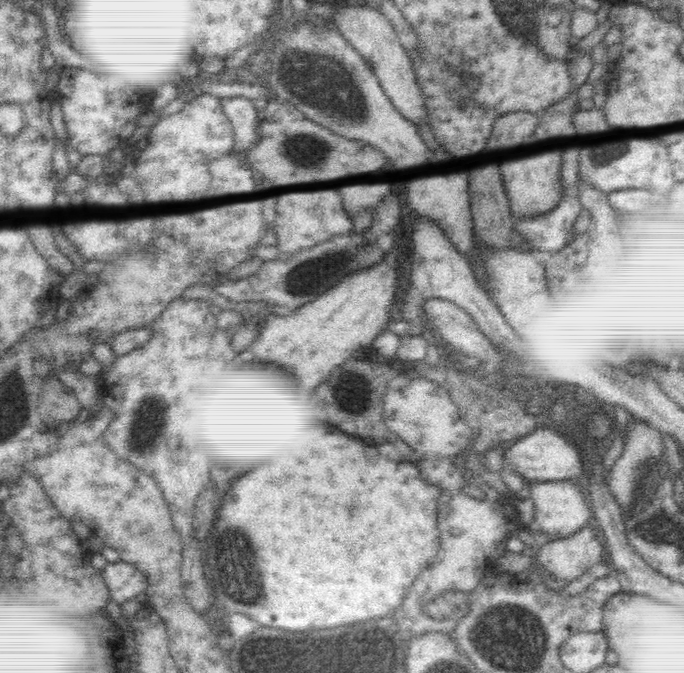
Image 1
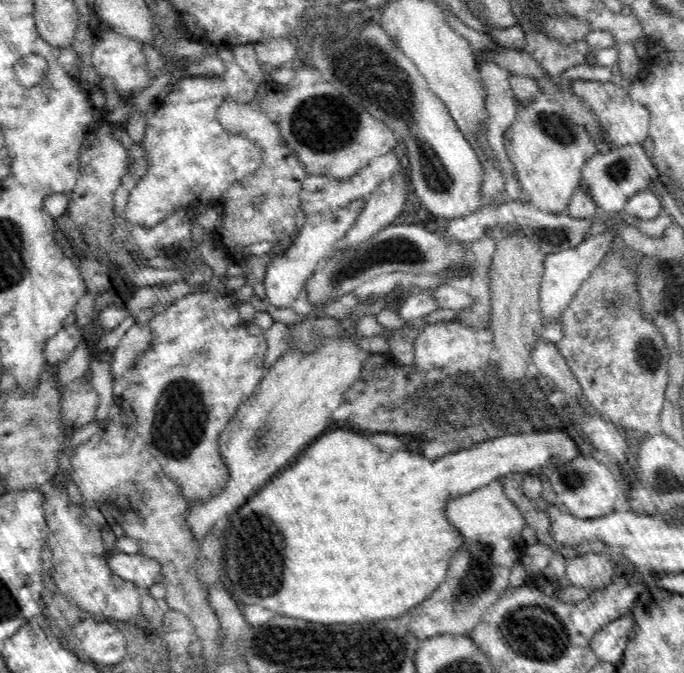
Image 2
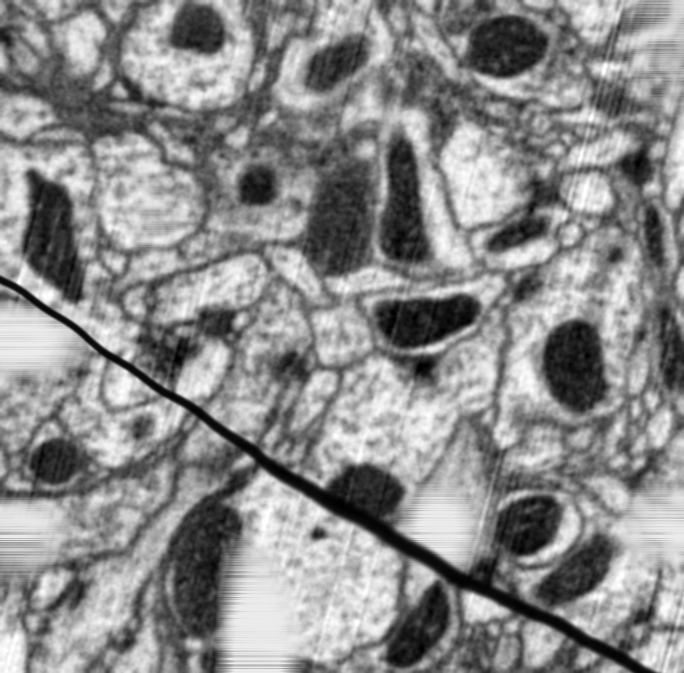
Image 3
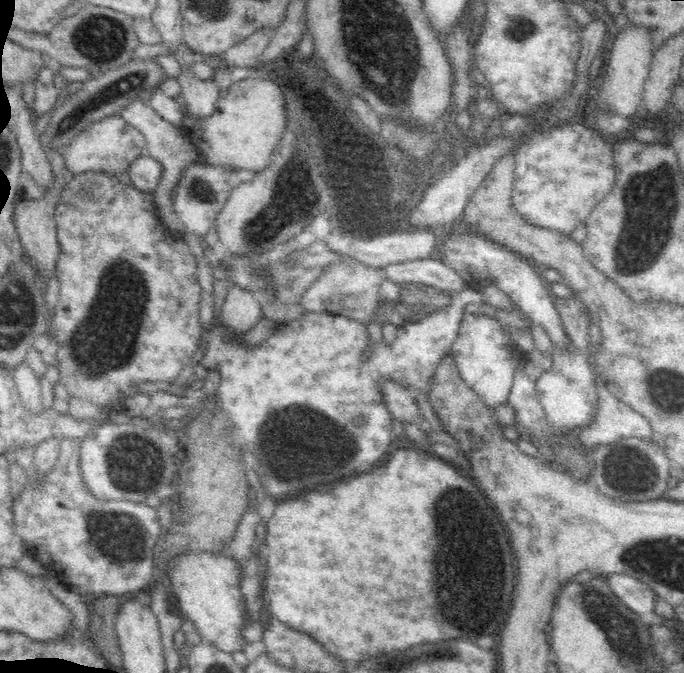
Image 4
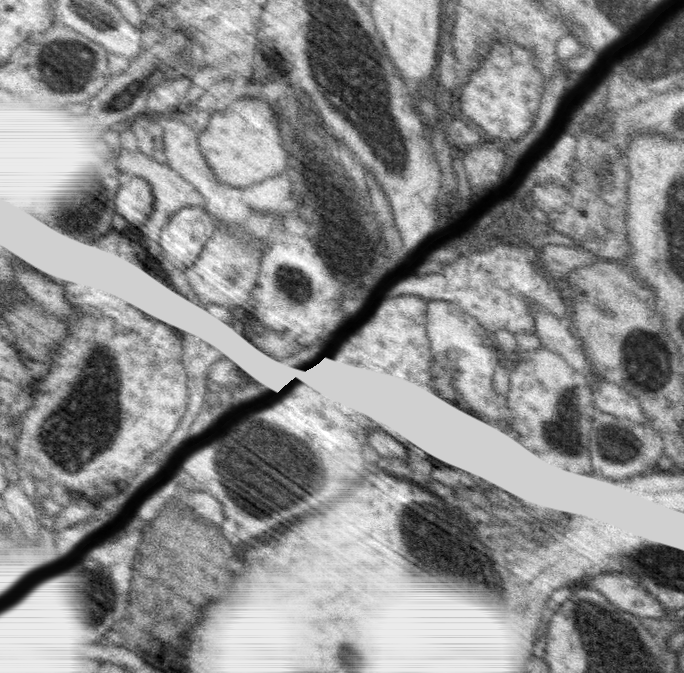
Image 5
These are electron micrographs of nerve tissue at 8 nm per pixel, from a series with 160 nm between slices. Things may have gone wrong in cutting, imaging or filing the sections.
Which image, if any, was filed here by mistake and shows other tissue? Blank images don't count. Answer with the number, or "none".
none

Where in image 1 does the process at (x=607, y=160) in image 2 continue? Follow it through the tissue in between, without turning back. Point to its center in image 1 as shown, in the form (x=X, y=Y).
(x=615, y=158)

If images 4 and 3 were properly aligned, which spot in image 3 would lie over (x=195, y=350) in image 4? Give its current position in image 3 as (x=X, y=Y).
(x=486, y=410)

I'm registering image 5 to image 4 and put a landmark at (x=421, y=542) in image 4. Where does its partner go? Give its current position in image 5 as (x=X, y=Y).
(x=396, y=556)

